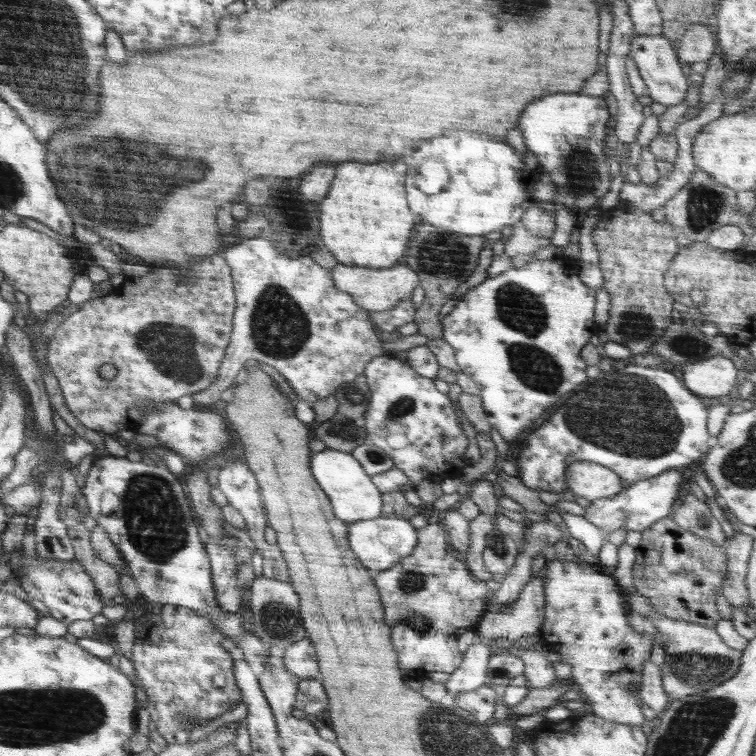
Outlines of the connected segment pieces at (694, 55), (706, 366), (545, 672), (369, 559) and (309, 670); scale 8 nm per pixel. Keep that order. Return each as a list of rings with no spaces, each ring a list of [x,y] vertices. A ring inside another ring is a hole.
[[[696,21],[684,34],[677,50],[680,55],[680,62],[688,64],[707,61],[716,50],[717,39],[712,35],[712,28],[709,23]]]
[[[714,355],[704,360],[684,363],[678,368],[688,389],[704,398],[722,398],[734,392],[739,375],[730,358]]]
[[[511,644],[508,652],[520,658],[525,665],[524,676],[527,686],[534,689],[547,688],[558,683],[555,669],[542,654],[532,648],[518,649]]]
[[[381,515],[370,520],[350,523],[349,528],[351,549],[368,567],[373,578],[377,576],[377,573],[387,571],[388,568],[398,564],[400,560],[410,556],[418,544],[418,532],[407,517]]]
[[[306,637],[291,645],[290,648],[282,652],[284,665],[287,670],[300,680],[320,680],[318,656],[315,646]]]

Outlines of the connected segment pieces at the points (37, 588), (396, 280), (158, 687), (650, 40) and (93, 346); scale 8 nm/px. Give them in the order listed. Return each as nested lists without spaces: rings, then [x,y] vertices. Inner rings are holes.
[[[22,555],[19,563],[22,570],[26,570],[26,573],[19,578],[23,590],[54,618],[71,625],[79,620],[90,620],[94,615],[102,613],[104,604],[96,592],[95,581],[77,558],[74,561],[52,559],[44,563],[38,556],[28,560],[28,556]]]
[[[338,263],[331,271],[336,288],[350,293],[360,306],[370,312],[390,311],[404,299],[412,298],[414,289],[420,284],[420,276],[406,264],[397,264],[390,268],[364,268]]]
[[[171,605],[142,613],[138,628],[140,633],[132,646],[131,659],[138,680],[148,695],[145,710],[156,724],[155,730],[165,738],[167,744],[185,743],[192,730],[206,726],[216,716],[228,712],[230,706],[240,698],[241,688],[235,677],[234,658],[220,646],[226,636],[211,617]]]
[[[642,34],[632,38],[629,46],[629,54],[639,67],[640,76],[646,84],[647,96],[652,98],[653,102],[658,102],[666,108],[675,107],[676,104],[683,102],[688,94],[688,82],[682,74],[682,68],[676,60],[674,50],[668,44],[668,38],[663,34],[658,36],[650,36],[650,34]]]
[[[222,254],[220,256],[214,256],[214,258],[208,258],[202,260],[200,264],[192,264],[192,270],[198,278],[188,278],[192,280],[194,284],[188,284],[188,282],[176,282],[176,278],[172,276],[172,270],[168,268],[158,268],[154,272],[148,271],[144,276],[132,276],[125,279],[125,283],[120,285],[110,294],[103,296],[103,298],[92,298],[88,300],[86,304],[82,305],[78,311],[72,313],[63,323],[60,323],[55,332],[55,338],[51,343],[51,352],[49,354],[49,361],[56,376],[59,376],[61,385],[66,390],[66,402],[68,407],[72,409],[74,415],[80,419],[80,423],[91,430],[96,432],[103,431],[104,433],[112,436],[124,429],[125,422],[134,424],[136,427],[142,422],[144,416],[146,416],[146,410],[159,410],[160,404],[177,404],[181,396],[188,396],[188,394],[194,395],[198,391],[212,386],[212,383],[216,382],[219,378],[219,371],[223,364],[224,358],[227,356],[227,347],[230,346],[232,327],[235,316],[235,311],[238,308],[236,297],[234,296],[234,278],[230,278],[231,267],[226,266],[227,261]],[[108,362],[108,364],[114,364],[118,372],[112,379],[104,379],[99,374],[99,368],[102,364]]]

